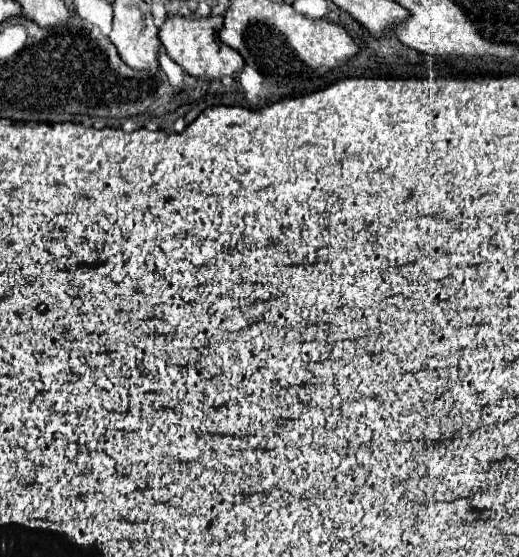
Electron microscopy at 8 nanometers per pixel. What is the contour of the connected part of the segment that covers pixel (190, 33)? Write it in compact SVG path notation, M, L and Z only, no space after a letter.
M168 16L166 22L160 28L160 40L168 52L168 56L180 64L190 76L194 78L210 78L210 80L222 80L224 76L236 78L238 72L246 66L244 58L228 48L226 44L222 44L218 40L218 30L222 28L224 20L220 16L208 16L202 20L188 20L188 18L176 18L176 16Z

